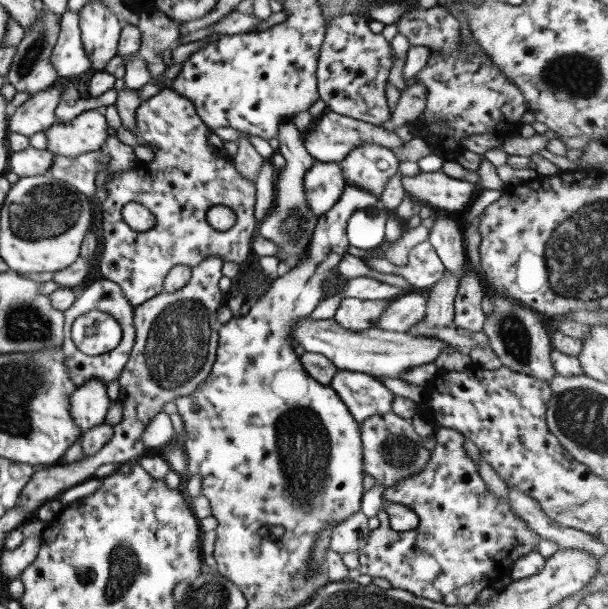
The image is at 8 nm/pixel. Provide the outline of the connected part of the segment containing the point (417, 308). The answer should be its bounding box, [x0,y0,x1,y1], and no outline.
[374,290,426,333]

